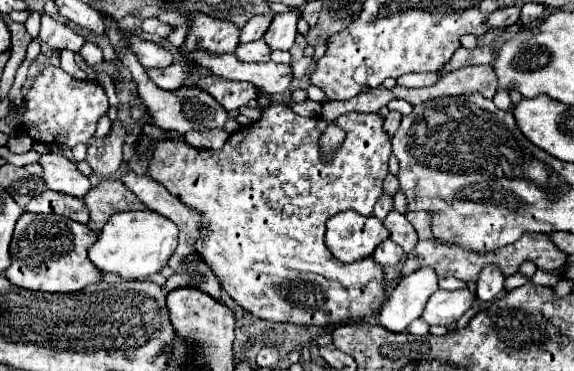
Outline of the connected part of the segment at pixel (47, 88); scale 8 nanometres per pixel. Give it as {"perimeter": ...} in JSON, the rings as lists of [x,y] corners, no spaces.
{"perimeter":[[[46,67],[42,75],[36,77],[26,95],[24,129],[34,141],[48,145],[68,145],[88,143],[96,133],[100,115],[108,113],[108,97],[102,87],[88,81],[76,81],[60,67]]]}

